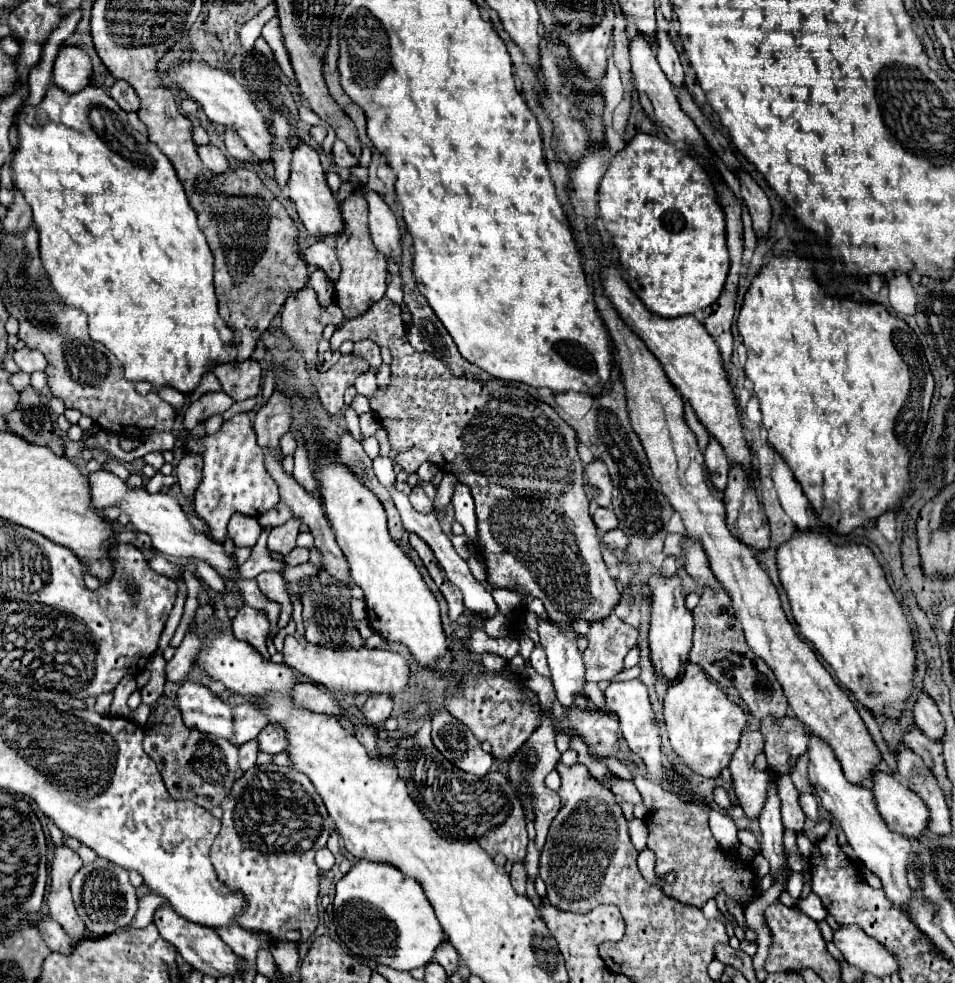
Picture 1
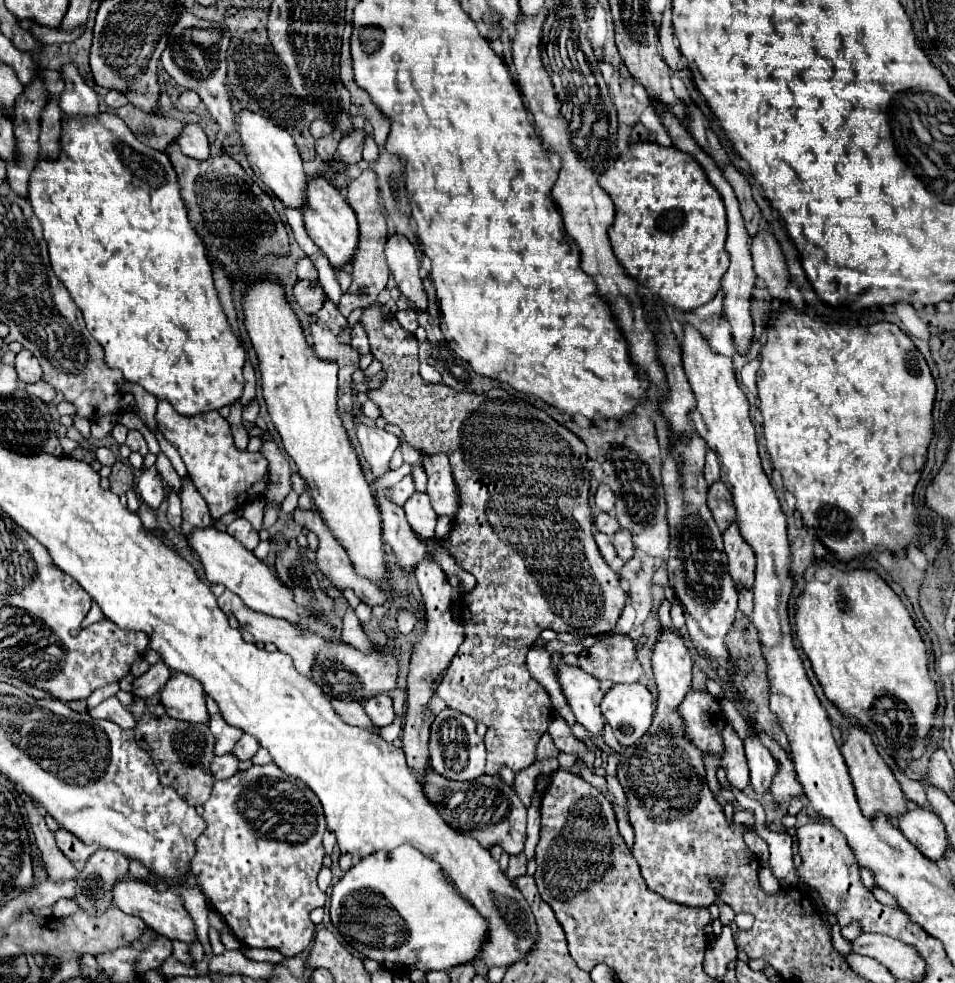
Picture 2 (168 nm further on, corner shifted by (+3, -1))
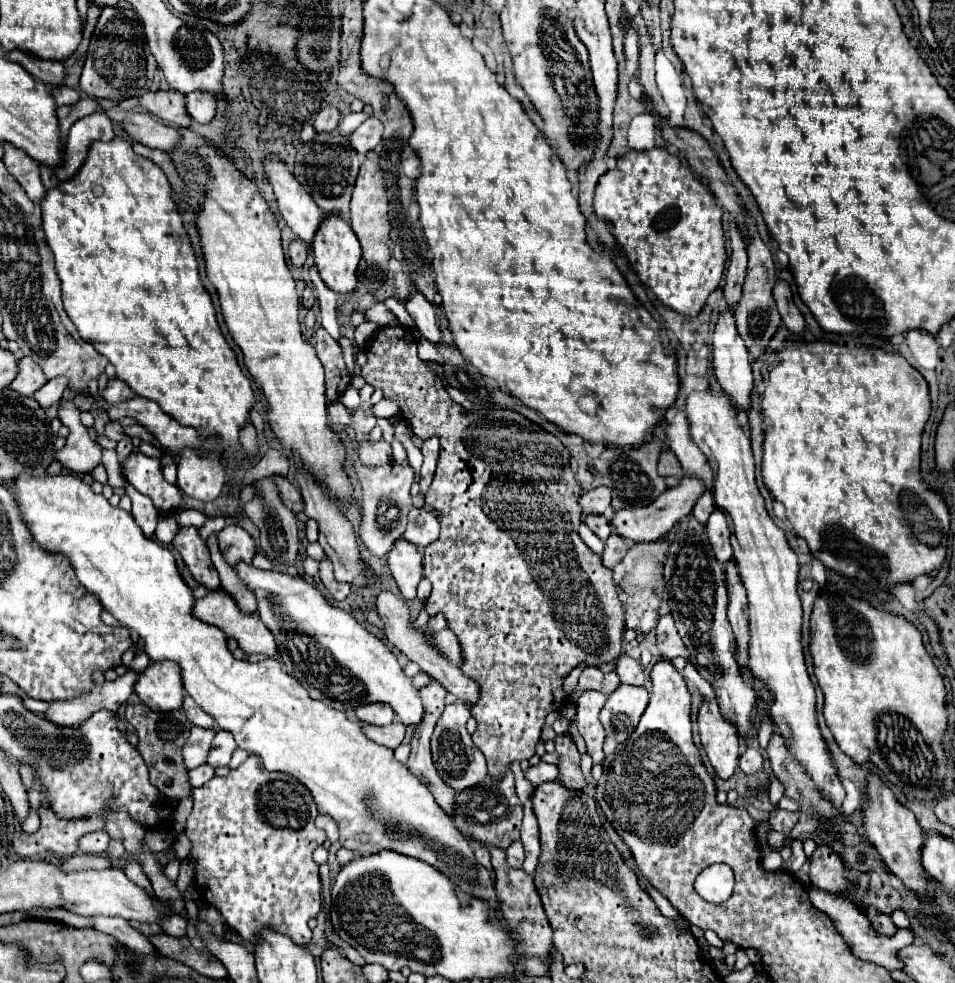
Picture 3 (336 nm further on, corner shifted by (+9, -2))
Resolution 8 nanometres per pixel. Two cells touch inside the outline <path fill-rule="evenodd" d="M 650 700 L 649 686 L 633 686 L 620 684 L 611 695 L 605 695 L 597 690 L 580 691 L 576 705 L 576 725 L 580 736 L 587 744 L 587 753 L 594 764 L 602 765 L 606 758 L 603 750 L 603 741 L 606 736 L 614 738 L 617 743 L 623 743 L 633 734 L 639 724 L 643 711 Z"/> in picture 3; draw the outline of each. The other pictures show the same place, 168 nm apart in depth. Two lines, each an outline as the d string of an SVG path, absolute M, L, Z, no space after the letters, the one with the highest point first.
M620 684L600 711L605 735L623 743L633 734L650 700L649 686Z
M586 689L580 691L580 696L575 702L577 730L587 744L587 753L593 759L593 763L599 765L602 765L606 758L603 750L606 735L600 720L600 711L607 697L603 692Z

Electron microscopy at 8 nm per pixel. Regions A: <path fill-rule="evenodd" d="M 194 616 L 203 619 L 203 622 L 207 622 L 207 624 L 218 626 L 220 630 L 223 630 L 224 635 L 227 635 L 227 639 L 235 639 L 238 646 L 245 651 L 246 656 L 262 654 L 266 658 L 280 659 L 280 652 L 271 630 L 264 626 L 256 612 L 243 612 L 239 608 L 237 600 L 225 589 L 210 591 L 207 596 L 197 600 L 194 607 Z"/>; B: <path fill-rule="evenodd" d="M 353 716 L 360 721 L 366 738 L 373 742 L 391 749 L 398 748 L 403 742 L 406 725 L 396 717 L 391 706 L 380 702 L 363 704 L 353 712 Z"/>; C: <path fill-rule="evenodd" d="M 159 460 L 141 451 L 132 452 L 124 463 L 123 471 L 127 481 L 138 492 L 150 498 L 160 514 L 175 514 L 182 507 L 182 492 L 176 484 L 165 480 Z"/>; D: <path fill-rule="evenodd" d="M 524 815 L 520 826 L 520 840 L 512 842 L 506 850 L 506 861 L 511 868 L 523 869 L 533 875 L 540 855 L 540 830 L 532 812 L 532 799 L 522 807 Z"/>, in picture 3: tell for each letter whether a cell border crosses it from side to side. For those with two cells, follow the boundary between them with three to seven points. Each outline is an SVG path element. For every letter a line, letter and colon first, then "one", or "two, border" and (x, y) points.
A: one
B: two, border (396, 718), (386, 725), (361, 723)
C: one
D: two, border (520, 840), (523, 849), (522, 868)

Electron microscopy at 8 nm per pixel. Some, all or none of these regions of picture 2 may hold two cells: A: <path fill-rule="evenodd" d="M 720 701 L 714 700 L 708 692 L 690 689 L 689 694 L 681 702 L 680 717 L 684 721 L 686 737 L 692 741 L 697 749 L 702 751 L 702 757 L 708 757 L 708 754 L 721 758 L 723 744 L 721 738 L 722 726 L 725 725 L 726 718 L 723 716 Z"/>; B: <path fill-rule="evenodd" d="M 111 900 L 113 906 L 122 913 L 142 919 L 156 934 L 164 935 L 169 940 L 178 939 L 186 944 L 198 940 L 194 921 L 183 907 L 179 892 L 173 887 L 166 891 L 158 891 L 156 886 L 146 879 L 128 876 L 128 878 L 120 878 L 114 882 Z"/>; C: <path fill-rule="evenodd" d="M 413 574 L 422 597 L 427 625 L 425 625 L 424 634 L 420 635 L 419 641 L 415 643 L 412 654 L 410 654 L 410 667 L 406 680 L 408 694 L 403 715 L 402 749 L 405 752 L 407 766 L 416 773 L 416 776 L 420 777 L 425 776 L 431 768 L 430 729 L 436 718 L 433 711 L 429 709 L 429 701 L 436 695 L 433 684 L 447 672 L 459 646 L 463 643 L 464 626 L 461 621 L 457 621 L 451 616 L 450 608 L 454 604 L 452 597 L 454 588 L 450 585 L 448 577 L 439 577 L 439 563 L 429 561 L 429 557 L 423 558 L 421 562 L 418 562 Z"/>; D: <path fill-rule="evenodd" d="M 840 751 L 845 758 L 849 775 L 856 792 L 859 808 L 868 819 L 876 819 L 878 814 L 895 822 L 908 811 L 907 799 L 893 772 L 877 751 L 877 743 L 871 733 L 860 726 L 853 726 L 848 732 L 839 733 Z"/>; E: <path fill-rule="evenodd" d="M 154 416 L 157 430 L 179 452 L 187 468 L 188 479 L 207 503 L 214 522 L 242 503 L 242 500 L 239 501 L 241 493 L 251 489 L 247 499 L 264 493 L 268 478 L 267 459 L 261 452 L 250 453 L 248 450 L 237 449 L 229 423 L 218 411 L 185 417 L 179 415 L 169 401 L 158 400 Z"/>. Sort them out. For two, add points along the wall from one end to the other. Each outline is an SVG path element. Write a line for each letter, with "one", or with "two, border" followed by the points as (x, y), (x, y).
A: one
B: one
C: one
D: one
E: one

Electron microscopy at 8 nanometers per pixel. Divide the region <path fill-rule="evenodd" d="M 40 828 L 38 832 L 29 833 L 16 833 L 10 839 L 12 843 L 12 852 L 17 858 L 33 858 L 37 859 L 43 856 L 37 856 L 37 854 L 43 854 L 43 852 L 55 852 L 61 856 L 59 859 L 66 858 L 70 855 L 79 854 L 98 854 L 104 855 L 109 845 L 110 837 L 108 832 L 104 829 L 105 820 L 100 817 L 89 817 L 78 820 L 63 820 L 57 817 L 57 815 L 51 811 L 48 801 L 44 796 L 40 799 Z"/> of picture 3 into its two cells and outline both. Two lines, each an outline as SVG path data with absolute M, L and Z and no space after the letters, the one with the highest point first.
M44 796L40 799L41 808L40 808L40 828L38 832L29 834L29 833L16 833L10 839L12 843L12 852L16 855L17 858L33 858L37 859L43 856L37 856L37 854L43 854L43 852L55 852L61 856L59 859L66 858L70 855L76 853L76 848L78 840L80 840L83 834L87 832L93 832L94 830L102 830L105 826L105 820L100 819L100 817L89 817L78 820L63 820L62 818L57 817L57 815L51 811L48 801Z
M105 829L87 832L87 834L83 834L80 840L78 840L75 854L104 855L107 851L109 841L110 837Z

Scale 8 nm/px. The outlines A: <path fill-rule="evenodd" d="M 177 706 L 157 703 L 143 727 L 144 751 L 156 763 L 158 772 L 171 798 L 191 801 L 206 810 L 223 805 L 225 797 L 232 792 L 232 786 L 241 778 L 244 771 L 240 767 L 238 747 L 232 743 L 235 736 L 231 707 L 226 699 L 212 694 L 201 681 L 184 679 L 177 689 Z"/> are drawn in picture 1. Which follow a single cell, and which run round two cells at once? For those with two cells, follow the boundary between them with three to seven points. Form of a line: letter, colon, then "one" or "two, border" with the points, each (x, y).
A: two, border (177, 706), (183, 721), (190, 728), (195, 728), (205, 734), (216, 735), (230, 741)

